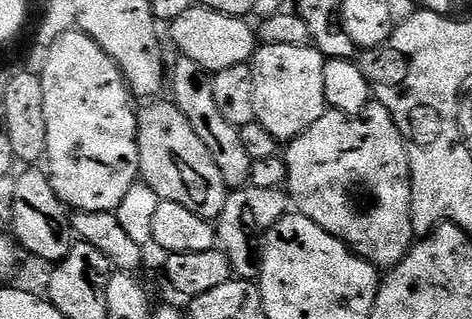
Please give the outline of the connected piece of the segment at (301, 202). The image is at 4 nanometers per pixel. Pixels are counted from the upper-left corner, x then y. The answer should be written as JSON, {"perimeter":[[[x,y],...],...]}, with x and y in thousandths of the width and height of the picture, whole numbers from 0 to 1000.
{"perimeter":[[[786,317],[763,357],[727,357],[701,339],[648,414],[608,448],[597,492],[610,530],[608,605],[633,668],[648,674],[674,715],[699,727],[737,768],[763,809],[799,840],[839,834],[873,787],[877,737],[869,690],[873,567],[856,433],[843,414],[826,351],[801,317]]]}

